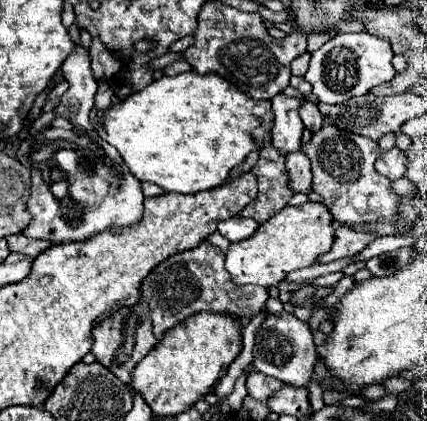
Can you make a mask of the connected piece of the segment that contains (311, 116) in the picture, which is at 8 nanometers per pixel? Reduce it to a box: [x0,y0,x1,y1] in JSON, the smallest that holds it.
[299,101,323,133]

